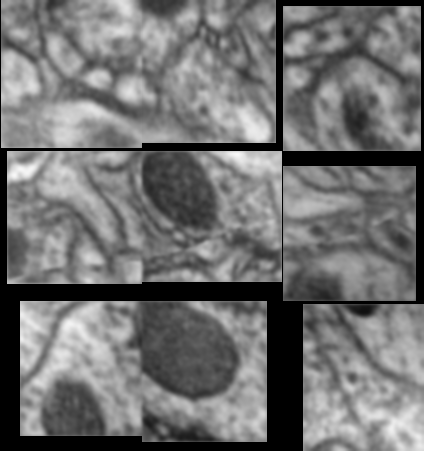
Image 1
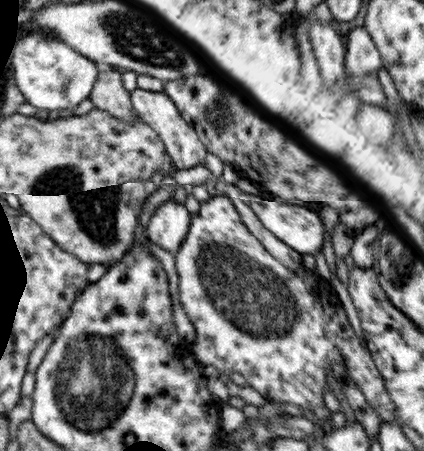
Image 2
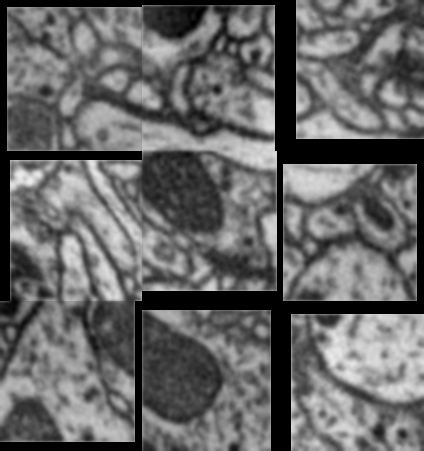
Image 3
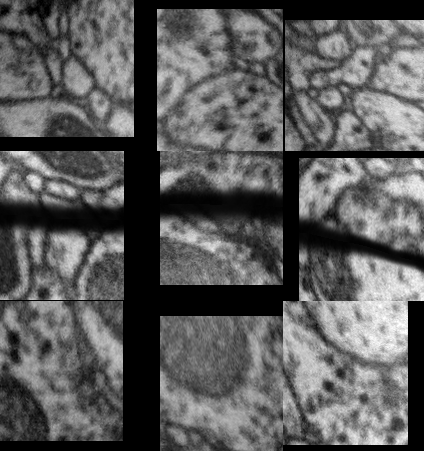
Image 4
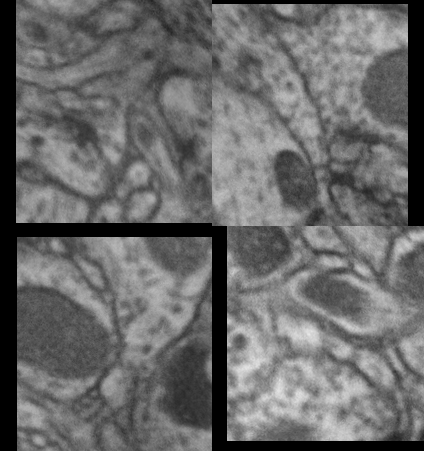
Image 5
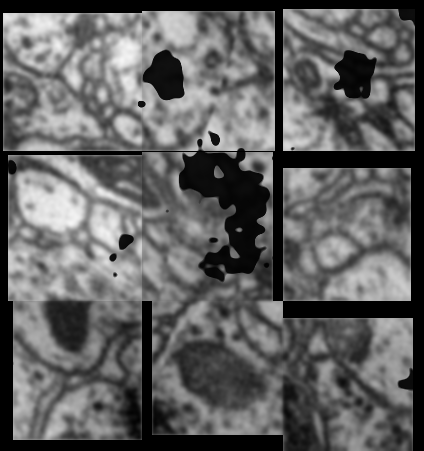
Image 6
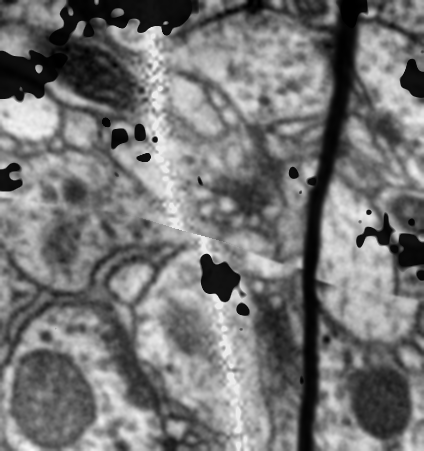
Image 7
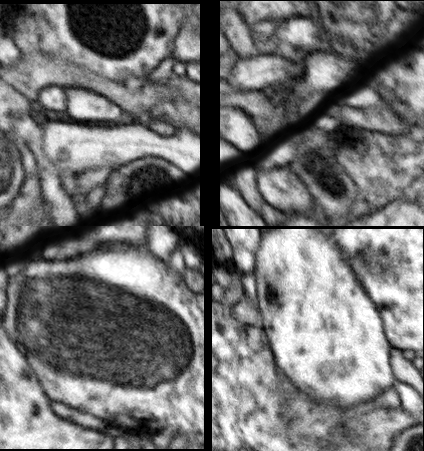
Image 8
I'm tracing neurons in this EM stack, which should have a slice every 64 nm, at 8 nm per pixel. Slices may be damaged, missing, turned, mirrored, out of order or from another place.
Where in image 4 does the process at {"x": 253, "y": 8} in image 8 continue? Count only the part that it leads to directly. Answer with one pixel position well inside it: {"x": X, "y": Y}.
{"x": 337, "y": 46}

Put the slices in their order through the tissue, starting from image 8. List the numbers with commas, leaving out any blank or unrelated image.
8, 3, 1, 5, 4, 2, 6, 7

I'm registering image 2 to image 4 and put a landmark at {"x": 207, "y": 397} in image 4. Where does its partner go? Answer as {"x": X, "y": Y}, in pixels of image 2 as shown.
{"x": 260, "y": 346}

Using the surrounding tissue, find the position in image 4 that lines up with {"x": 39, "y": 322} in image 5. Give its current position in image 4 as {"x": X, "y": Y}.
{"x": 197, "y": 339}

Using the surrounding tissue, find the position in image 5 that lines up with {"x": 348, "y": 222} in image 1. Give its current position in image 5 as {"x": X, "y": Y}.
{"x": 67, "y": 54}

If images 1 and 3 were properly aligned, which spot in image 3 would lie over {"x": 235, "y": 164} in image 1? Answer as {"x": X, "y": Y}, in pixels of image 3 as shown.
{"x": 237, "y": 157}

